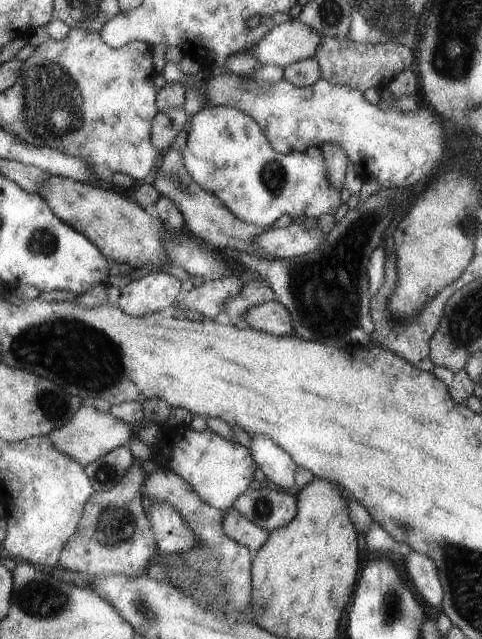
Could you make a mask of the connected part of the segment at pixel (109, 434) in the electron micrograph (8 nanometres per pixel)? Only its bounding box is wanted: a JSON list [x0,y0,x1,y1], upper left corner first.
[47,402,134,466]

